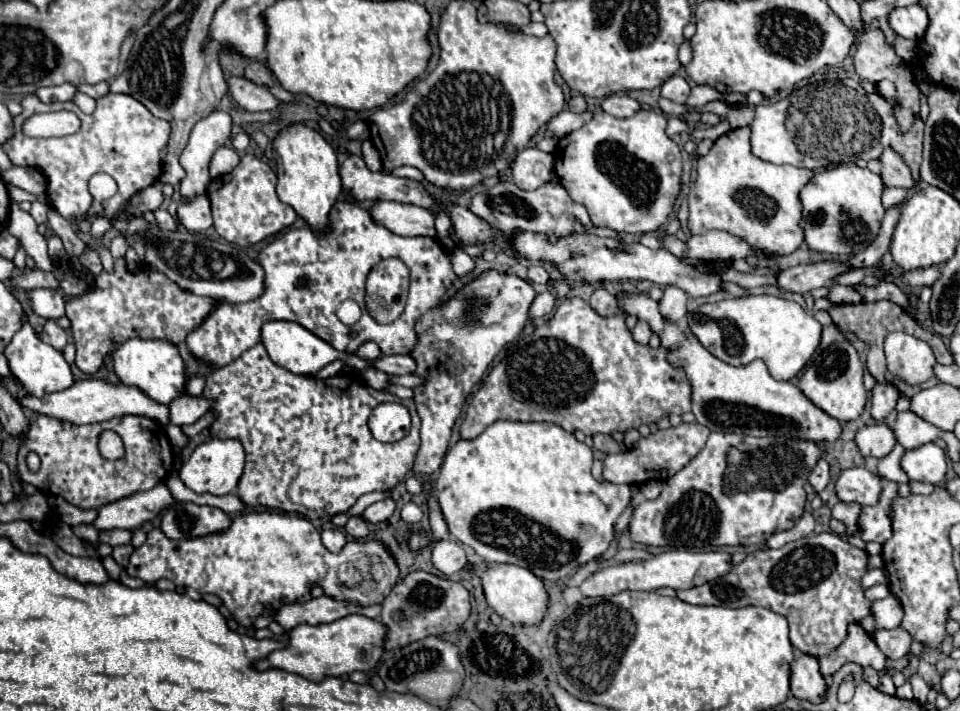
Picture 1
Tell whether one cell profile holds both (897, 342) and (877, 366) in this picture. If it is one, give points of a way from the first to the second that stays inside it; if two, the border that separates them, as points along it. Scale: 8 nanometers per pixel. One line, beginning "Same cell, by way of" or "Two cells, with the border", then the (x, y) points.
Two cells, with the border (903, 379), (893, 376), (887, 368), (887, 359), (884, 351), (885, 340), (892, 333), (906, 332), (908, 335), (916, 336), (925, 342)

